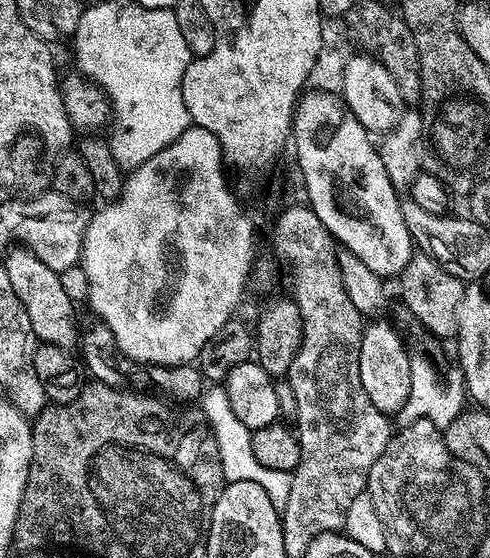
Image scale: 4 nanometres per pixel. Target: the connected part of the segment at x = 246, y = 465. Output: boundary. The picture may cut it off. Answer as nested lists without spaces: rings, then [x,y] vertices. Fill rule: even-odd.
[[[219,384],[208,385],[201,395],[201,408],[211,424],[211,430],[215,433],[215,439],[221,452],[224,479],[227,482],[253,480],[253,484],[261,484],[261,488],[265,488],[265,493],[269,495],[269,500],[273,500],[275,506],[282,508],[289,500],[291,474],[265,468],[265,464],[261,464],[257,456],[253,456],[253,444],[251,443],[253,432],[245,428],[245,424],[237,418],[237,412],[233,412],[226,389]]]

